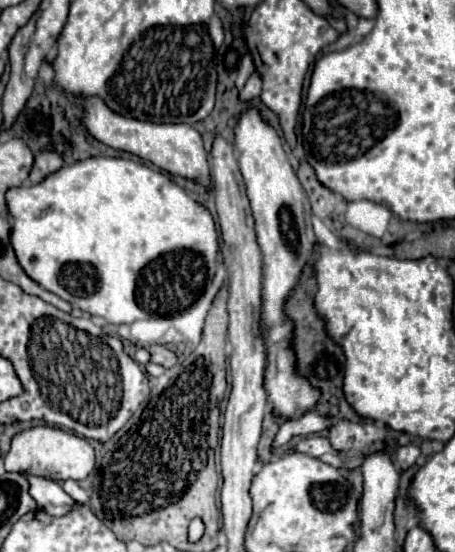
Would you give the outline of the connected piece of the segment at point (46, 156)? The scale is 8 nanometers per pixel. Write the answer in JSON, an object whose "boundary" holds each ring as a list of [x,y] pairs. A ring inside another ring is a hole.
{"boundary":[[[41,150],[35,154],[35,162],[33,162],[33,168],[29,172],[29,180],[33,184],[41,182],[45,176],[49,176],[51,172],[59,170],[63,166],[63,158],[53,152],[53,150]]]}

